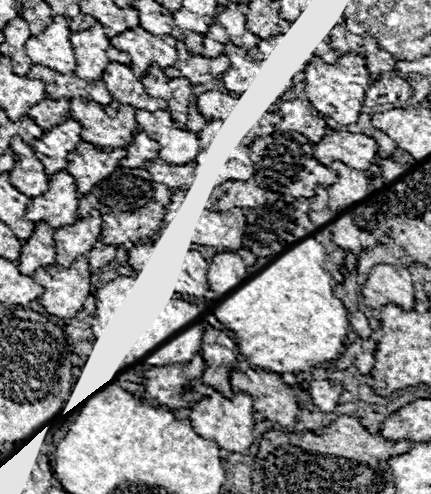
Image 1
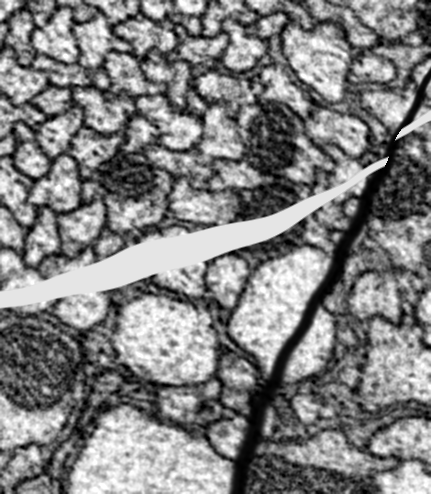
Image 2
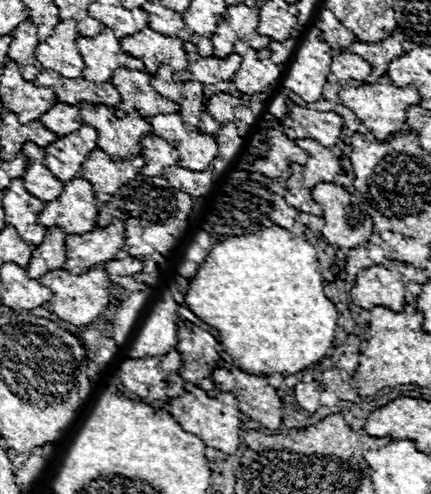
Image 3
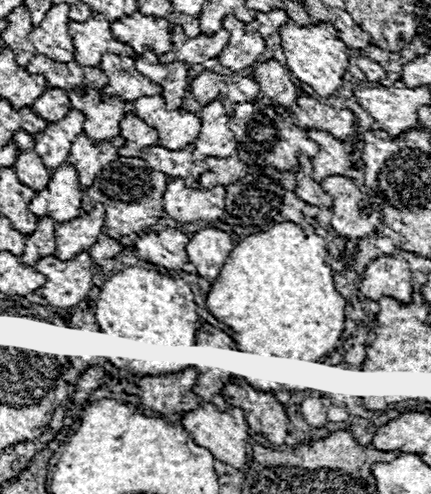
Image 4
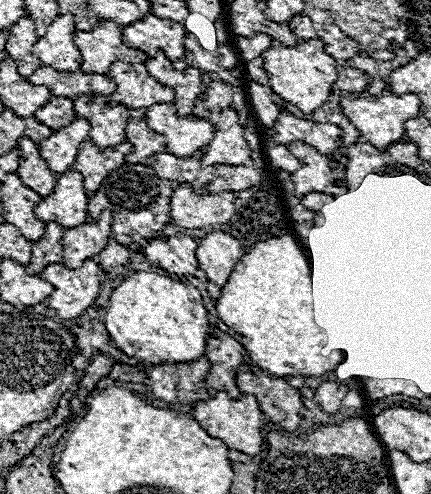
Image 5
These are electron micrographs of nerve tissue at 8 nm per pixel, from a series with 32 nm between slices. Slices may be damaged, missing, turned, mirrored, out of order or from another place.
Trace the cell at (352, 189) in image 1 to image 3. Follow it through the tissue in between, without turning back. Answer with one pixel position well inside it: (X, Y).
(324, 166)

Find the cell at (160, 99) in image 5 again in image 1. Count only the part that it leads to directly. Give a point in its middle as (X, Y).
(125, 86)

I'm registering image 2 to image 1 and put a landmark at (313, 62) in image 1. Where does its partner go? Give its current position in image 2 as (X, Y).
(290, 26)

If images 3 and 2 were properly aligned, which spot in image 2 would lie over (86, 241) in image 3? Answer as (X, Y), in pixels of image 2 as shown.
(74, 221)

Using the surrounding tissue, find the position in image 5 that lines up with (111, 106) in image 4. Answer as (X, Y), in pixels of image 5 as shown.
(120, 112)

